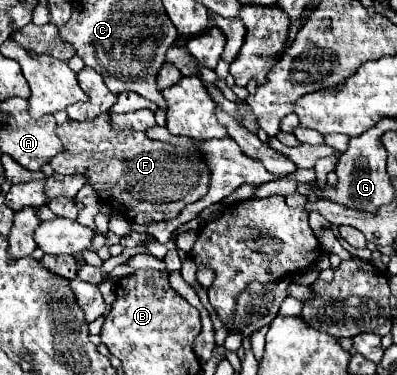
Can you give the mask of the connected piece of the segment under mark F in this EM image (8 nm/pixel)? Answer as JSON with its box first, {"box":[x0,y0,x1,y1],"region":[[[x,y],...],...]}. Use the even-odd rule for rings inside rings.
{"box":[49,114,209,226],"region":[[[103,114],[89,122],[67,120],[57,126],[63,154],[53,156],[49,166],[59,174],[87,174],[87,184],[97,190],[107,206],[141,226],[173,220],[187,204],[205,196],[209,190],[209,170],[201,164],[197,152],[149,140],[143,132],[123,136],[123,132],[109,128],[107,118]]]}

